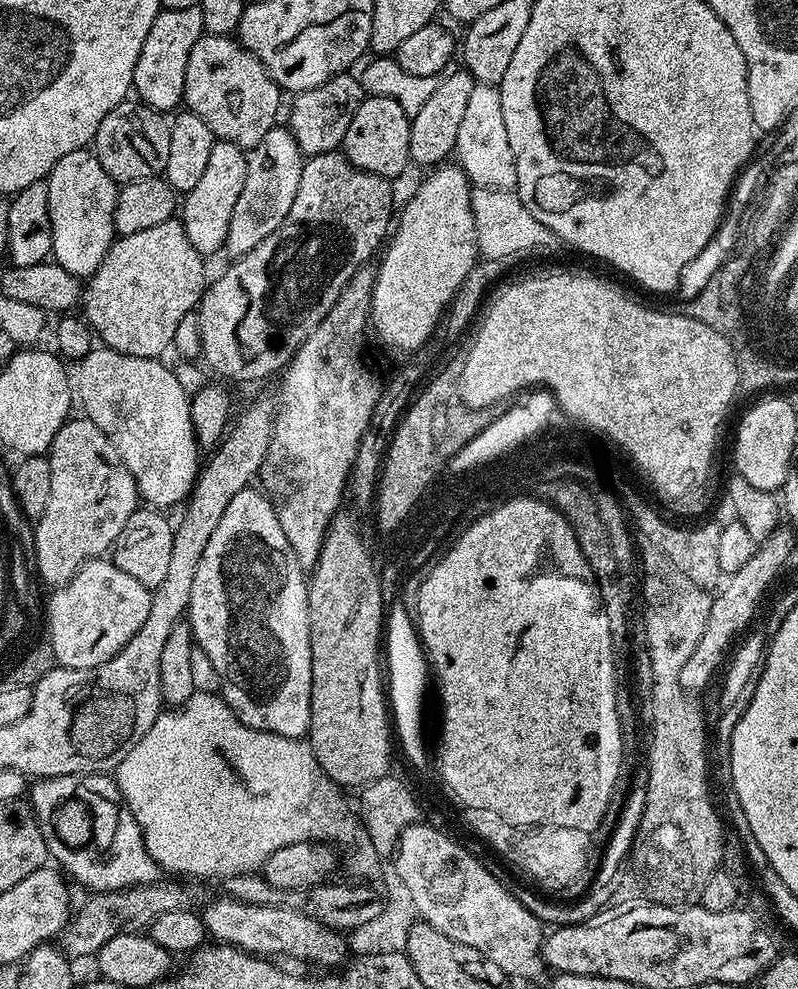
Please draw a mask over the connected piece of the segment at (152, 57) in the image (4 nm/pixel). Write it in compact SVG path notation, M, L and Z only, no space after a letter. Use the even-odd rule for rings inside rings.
M200 7L186 10L166 8L159 12L154 18L154 26L150 26L150 34L146 34L146 42L142 42L142 54L138 54L138 62L134 66L132 86L135 95L157 112L171 113L184 99L186 58L190 58L190 49L203 35L205 31Z

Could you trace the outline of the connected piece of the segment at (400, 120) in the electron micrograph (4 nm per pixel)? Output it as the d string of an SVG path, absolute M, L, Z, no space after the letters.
M365 95L354 118L350 118L350 130L346 130L342 151L346 159L363 172L385 178L402 175L410 168L410 118L406 110L402 110L394 98Z

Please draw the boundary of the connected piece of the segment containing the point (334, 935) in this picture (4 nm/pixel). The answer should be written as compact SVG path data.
M227 894L221 896L221 900L209 899L202 909L204 925L213 941L241 948L252 956L313 964L316 970L336 970L349 959L347 939L335 928L318 922L303 907L287 908L283 902L247 904Z

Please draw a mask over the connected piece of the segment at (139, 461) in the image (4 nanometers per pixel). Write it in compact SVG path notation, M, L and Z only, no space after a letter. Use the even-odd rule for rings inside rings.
M107 346L93 347L92 352L85 360L79 361L80 368L80 390L78 386L78 404L84 407L83 415L94 422L94 426L98 426L98 430L102 430L114 442L114 446L118 450L118 454L122 458L122 462L136 477L136 489L141 497L144 496L149 505L155 506L160 510L168 510L171 504L183 505L188 497L192 495L192 489L196 487L197 479L202 471L202 458L200 460L201 445L196 438L196 427L192 421L192 402L190 394L186 390L182 390L182 382L178 382L175 371L171 367L160 364L159 359L138 358L137 356L127 356L121 352L115 352L114 349Z

